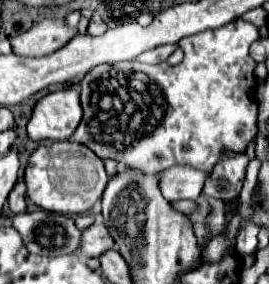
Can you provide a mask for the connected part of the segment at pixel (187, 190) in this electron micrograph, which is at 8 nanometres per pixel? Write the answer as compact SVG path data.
M174 166L162 172L160 188L166 200L182 200L182 198L192 198L196 200L202 194L204 182L208 180L210 172L192 168L192 166Z

